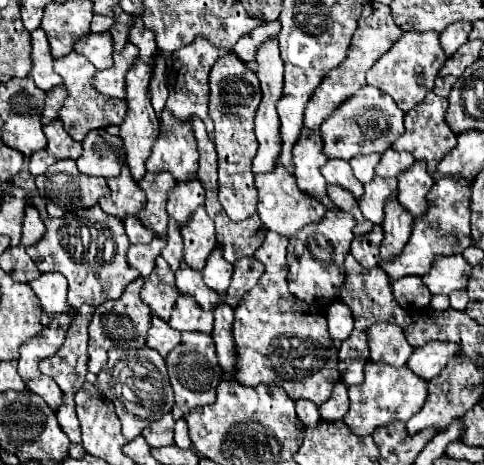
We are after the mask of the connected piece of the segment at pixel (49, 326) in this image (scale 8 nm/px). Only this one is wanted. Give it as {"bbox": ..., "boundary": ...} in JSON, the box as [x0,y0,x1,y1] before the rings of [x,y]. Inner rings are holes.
{"bbox":[19,310,75,378],"boundary":[[[75,310],[57,314],[57,316],[49,316],[49,314],[43,312],[43,318],[41,318],[43,330],[41,330],[41,334],[27,340],[19,348],[19,354],[21,354],[19,356],[19,374],[21,374],[21,378],[41,376],[39,362],[43,358],[53,356],[61,348],[61,344],[65,340],[65,332],[67,332],[73,316],[75,316]]]}

